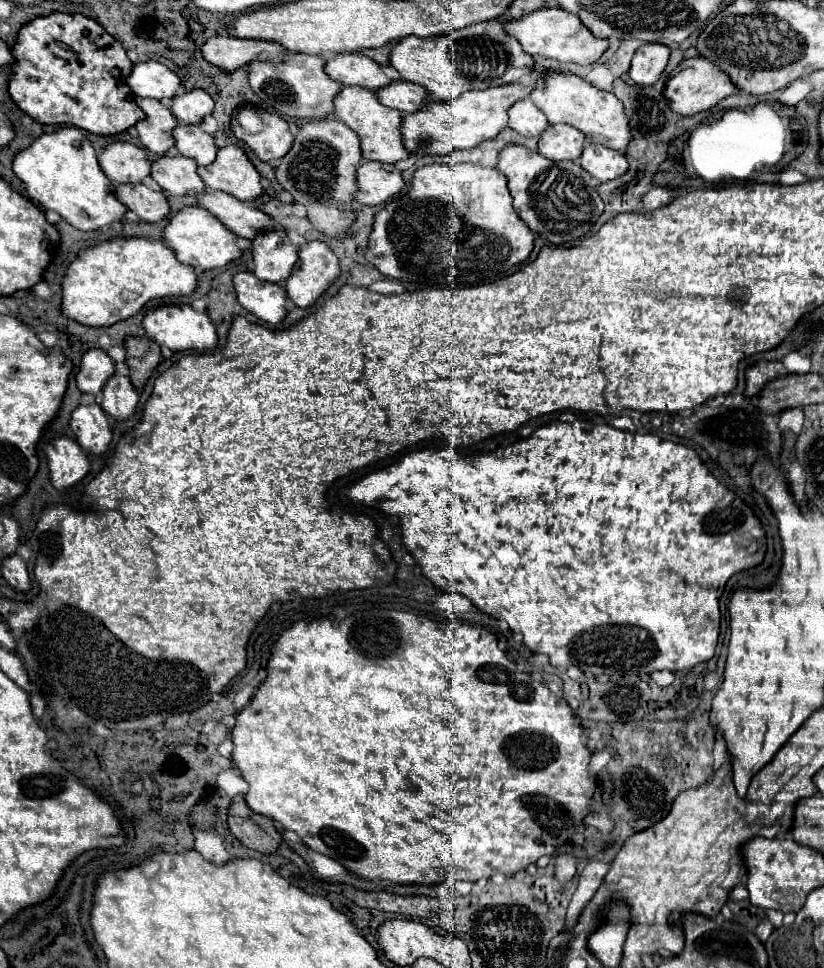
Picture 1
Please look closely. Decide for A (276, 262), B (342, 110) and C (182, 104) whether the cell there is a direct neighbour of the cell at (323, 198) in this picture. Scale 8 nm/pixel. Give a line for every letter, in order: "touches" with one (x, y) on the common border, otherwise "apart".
A: apart
B: touches (352, 131)
C: apart

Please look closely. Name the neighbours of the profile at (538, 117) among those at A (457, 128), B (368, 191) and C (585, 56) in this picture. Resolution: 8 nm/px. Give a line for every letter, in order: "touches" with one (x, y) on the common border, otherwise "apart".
A: touches (510, 108)
B: apart
C: apart

